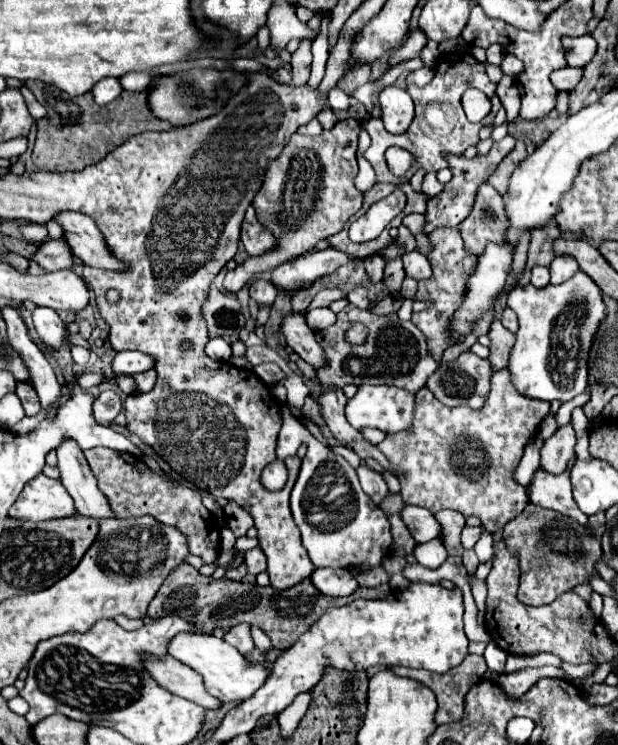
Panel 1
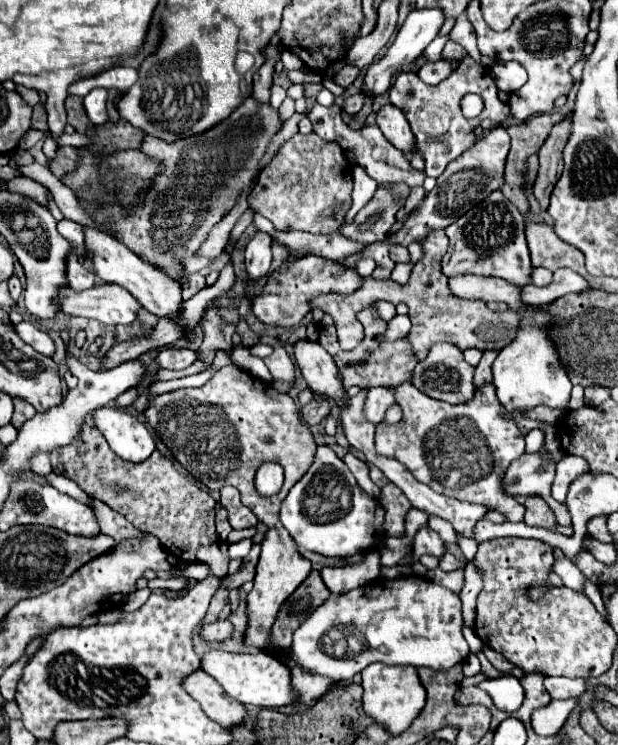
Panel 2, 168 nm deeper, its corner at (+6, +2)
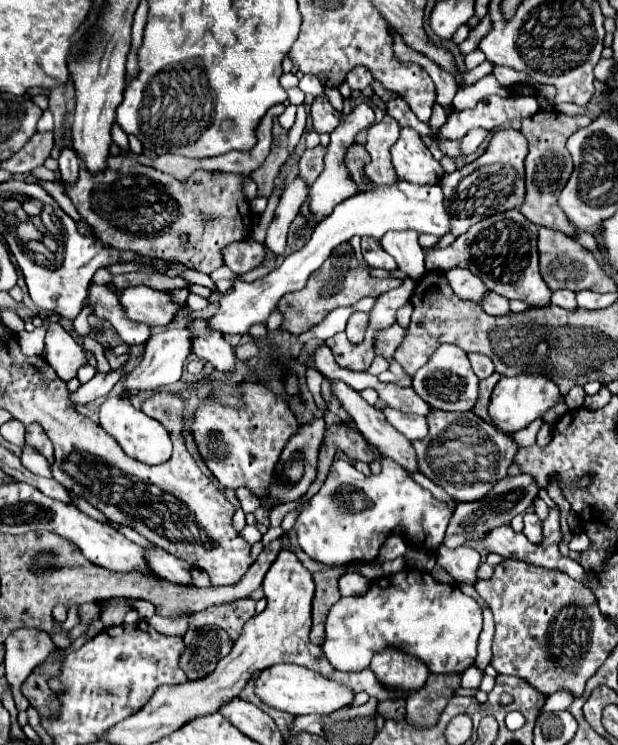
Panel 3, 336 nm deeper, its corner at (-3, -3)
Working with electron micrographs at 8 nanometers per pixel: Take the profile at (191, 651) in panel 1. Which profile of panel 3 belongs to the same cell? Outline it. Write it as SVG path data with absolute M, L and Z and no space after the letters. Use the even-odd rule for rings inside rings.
M276 664L274 668L266 668L266 672L260 672L256 678L256 694L264 704L276 710L290 712L292 716L332 714L344 706L350 706L354 700L354 690L350 686L326 680L322 674L298 664Z

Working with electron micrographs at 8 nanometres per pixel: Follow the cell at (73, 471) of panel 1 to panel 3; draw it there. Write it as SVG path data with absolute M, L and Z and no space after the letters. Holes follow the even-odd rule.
M158 546L154 550L146 550L146 558L150 560L150 568L164 580L180 586L192 586L192 566L186 564L186 560L178 560L176 556L162 552Z

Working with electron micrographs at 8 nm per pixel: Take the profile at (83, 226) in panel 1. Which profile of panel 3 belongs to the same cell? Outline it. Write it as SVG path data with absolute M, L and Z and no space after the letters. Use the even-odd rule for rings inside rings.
M194 320L188 328L196 334L194 356L208 360L218 372L234 372L236 356L232 346L222 336L218 336L218 332L210 332L208 322Z

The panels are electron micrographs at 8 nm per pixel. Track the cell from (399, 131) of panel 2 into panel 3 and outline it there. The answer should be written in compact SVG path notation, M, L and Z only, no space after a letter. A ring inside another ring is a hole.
M402 128L398 144L392 148L392 164L398 180L406 180L410 184L438 184L446 174L412 128Z

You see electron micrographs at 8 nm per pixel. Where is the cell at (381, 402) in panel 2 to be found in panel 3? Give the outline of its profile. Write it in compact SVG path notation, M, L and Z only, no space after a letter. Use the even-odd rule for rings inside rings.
M388 406L382 412L384 412L386 420L390 420L390 424L394 424L394 428L398 432L402 432L408 440L422 440L428 436L428 420L424 416L404 414L404 412L388 408Z

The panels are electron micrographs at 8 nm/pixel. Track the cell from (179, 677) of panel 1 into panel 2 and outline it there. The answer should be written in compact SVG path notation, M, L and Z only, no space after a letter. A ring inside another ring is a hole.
M203 669L189 673L181 685L197 703L201 703L205 715L215 723L223 727L235 727L243 723L245 705L237 703L235 699L229 699L223 687L213 677L209 677Z

